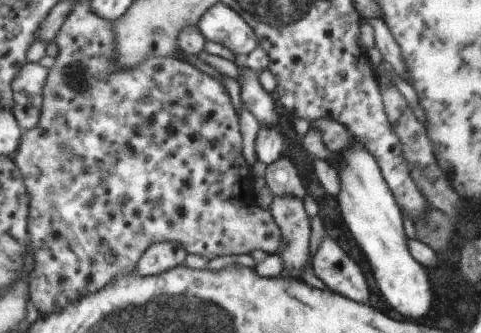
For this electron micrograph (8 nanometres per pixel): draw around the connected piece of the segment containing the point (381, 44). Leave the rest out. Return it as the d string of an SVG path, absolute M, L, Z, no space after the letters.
M369 18L368 23L373 26L375 47L379 49L383 63L392 67L397 76L407 81L407 68L405 68L405 60L401 56L400 46L393 38L385 21L379 18Z

